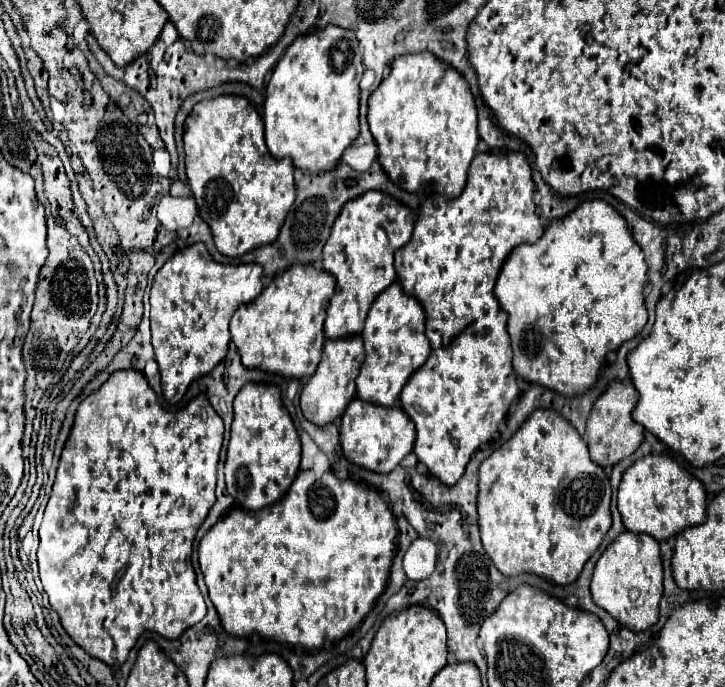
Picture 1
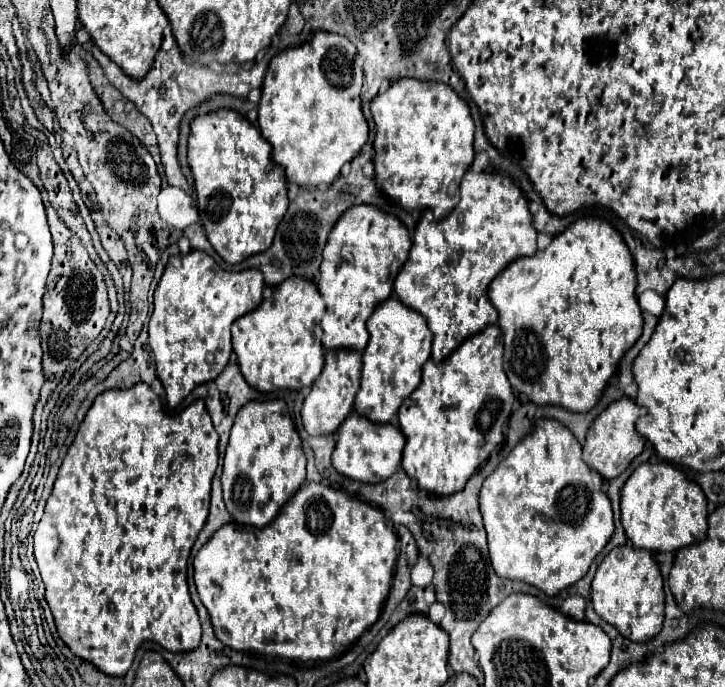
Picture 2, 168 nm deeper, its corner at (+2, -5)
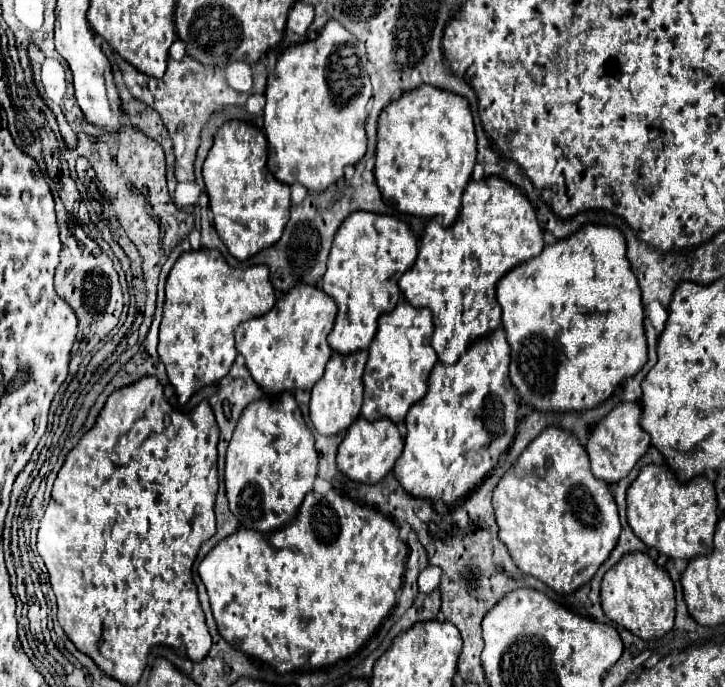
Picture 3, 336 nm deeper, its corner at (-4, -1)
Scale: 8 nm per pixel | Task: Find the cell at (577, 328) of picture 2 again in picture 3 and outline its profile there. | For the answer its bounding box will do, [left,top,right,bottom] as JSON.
[497,225,647,411]

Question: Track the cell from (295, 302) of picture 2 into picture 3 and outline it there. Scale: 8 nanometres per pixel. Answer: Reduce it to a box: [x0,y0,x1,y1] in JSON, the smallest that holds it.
[237,287,337,399]

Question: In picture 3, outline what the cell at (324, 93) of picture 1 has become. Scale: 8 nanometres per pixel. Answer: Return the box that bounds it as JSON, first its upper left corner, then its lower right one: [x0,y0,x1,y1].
[263,19,371,191]

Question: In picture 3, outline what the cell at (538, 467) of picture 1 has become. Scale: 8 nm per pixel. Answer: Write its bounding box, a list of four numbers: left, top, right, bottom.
[493,427,621,595]

